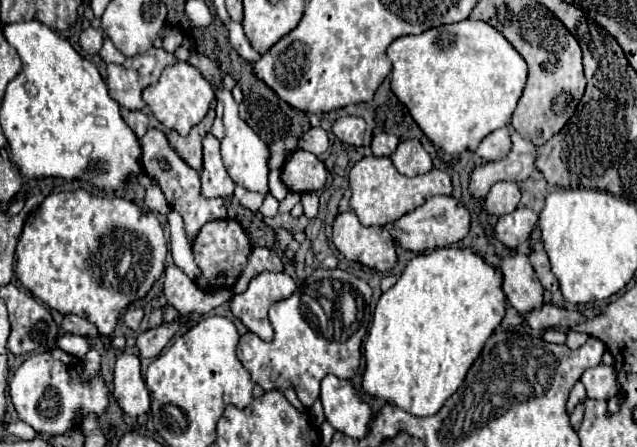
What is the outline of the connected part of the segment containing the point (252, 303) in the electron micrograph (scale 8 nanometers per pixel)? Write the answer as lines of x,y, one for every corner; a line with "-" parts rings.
259,273
247,287
245,293
231,299
231,311
239,317
249,331
259,335
263,341
273,339
273,329
267,317
273,301
281,301
293,295
297,289
295,281
287,273

